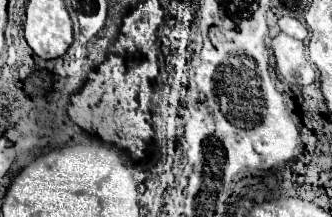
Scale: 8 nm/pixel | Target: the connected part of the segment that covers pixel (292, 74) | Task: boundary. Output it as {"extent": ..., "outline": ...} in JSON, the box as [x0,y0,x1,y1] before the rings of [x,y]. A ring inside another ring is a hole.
{"extent":[272,33,314,87],"outline":[[[280,33],[272,39],[272,49],[276,55],[276,67],[284,81],[300,87],[314,83],[314,67],[306,57],[302,41]]]}

